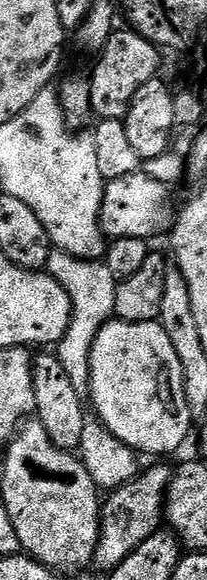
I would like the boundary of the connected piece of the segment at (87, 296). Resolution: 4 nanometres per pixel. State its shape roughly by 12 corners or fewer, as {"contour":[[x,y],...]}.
{"contour":[[51,250],[45,270],[68,293],[56,344],[68,381],[90,397],[92,345],[114,319],[105,262]]}

